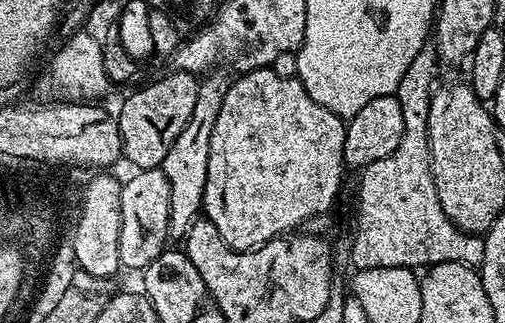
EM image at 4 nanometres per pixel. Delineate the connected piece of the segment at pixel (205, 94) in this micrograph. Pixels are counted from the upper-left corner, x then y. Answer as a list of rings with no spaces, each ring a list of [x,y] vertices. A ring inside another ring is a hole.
[[[210,72],[199,81],[199,96],[195,99],[195,111],[191,111],[191,119],[187,119],[187,127],[179,131],[179,139],[167,151],[167,159],[163,159],[160,169],[167,175],[167,183],[171,183],[171,219],[169,220],[169,236],[183,239],[189,233],[193,222],[203,213],[203,191],[207,187],[207,155],[211,155],[211,131],[215,131],[215,119],[219,119],[219,107],[223,107],[223,99],[231,84],[224,72]]]

